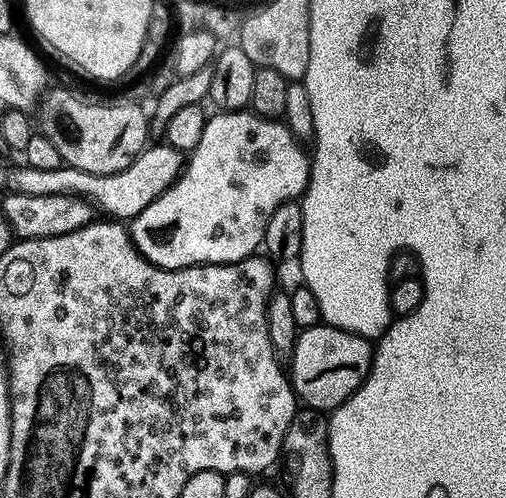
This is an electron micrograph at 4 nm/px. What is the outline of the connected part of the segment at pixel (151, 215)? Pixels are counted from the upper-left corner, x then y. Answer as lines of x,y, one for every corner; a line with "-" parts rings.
243,110
241,112
215,111
207,119
204,126
204,134
200,134
200,142
196,142
193,152
189,153
179,178
166,192
160,194
148,206
144,206
144,210
140,210
140,214
129,221
128,231
130,239
137,246
138,253
148,262
152,262
161,268
192,268
195,264
240,264
245,262
249,256
255,255
263,247
268,218
272,218
276,206
284,206
297,201
302,193
305,192
310,181
311,153
307,149
305,152
298,145
298,140
294,137
293,130
282,123
286,122
281,119
265,120
264,117
257,116
252,110

